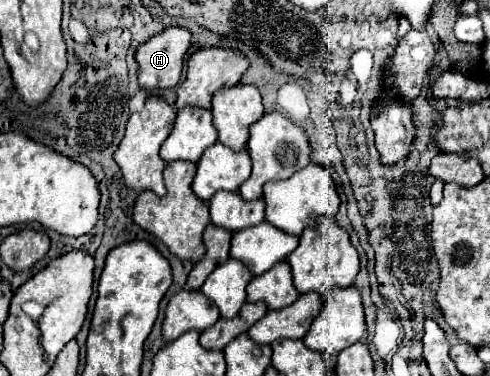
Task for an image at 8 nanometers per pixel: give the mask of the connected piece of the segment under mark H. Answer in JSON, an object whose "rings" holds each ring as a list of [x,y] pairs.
{"rings":[[[167,26],[137,48],[139,84],[145,90],[173,88],[183,70],[183,56],[191,46],[191,32],[181,26]]]}

